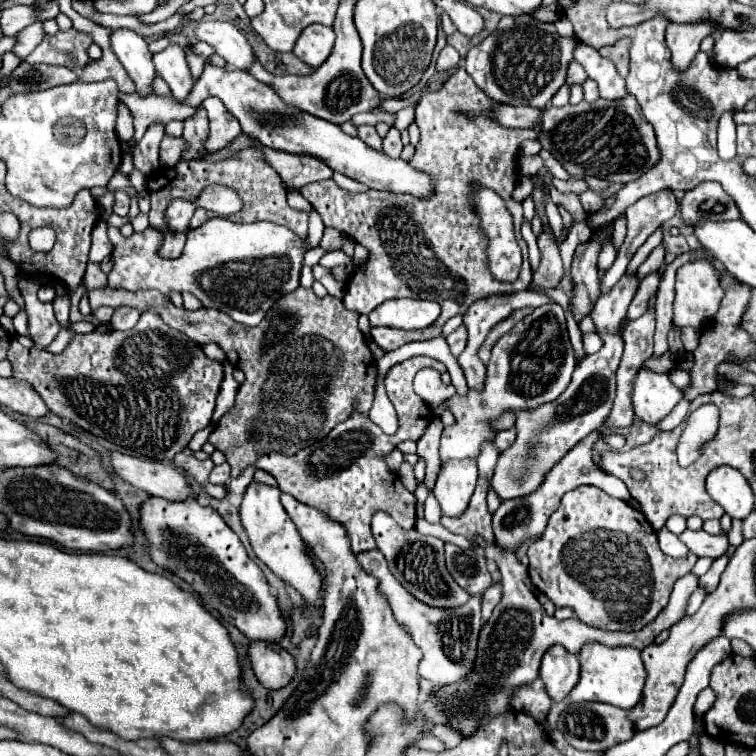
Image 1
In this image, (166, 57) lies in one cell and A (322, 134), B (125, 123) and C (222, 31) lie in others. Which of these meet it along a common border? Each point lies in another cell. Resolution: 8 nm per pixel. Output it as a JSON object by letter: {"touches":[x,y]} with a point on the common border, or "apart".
{"A":{"touches":[188,94]},"B":"apart","C":"apart"}

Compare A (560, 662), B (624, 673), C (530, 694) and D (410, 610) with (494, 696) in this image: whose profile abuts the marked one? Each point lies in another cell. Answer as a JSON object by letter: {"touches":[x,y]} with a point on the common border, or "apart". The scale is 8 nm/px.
{"A":{"touches":[548,648]},"B":{"touches":[609,646]},"C":{"touches":[519,687]},"D":{"touches":[473,661]}}

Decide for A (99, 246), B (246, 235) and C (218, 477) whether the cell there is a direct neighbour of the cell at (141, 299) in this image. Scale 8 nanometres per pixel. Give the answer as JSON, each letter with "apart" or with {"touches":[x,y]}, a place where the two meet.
{"A":"apart","B":{"touches":[261,319]},"C":{"touches":[230,468]}}

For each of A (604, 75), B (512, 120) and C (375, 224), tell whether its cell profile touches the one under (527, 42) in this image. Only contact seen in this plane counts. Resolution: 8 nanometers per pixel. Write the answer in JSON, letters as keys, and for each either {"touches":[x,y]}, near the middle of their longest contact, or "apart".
{"A":{"touches":[574,50]},"B":{"touches":[524,105]},"C":{"touches":[479,86]}}

